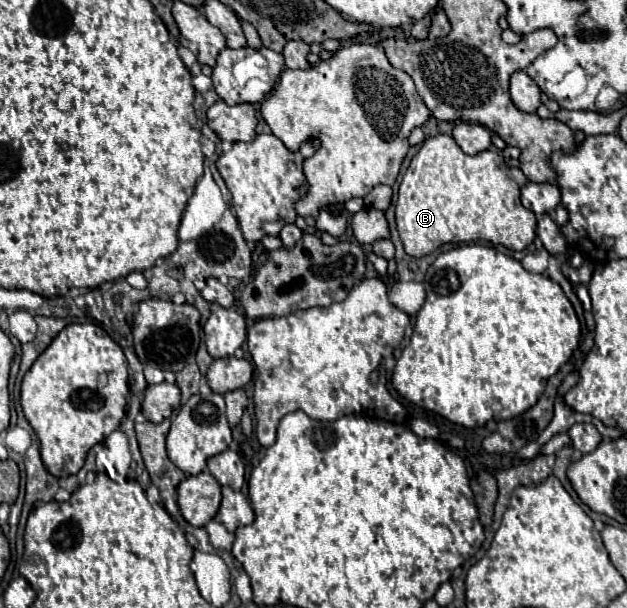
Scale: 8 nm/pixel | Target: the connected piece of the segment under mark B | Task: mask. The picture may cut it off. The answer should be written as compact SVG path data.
M439 134L427 138L417 156L413 156L399 186L395 220L405 252L413 258L421 258L437 250L441 244L473 240L501 244L509 250L525 250L535 240L537 222L535 214L521 206L519 194L519 186L507 176L507 164L503 162L502 153L496 148L479 152L479 156L467 156L451 136Z

